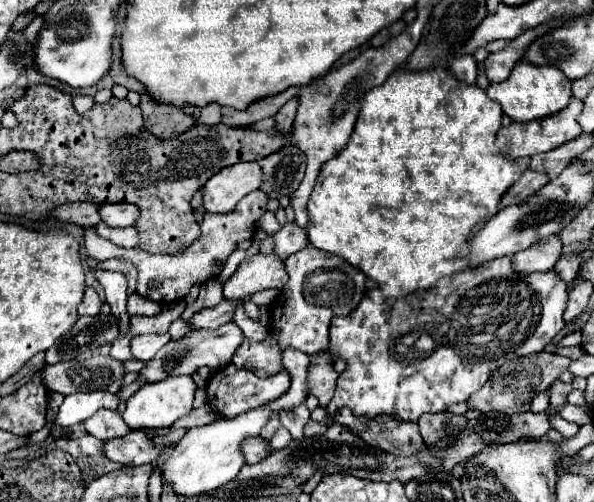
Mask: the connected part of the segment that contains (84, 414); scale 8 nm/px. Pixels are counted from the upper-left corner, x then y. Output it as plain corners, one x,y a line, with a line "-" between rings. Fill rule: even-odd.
91,391
91,393
73,393
73,395
67,395
65,401
61,403
59,411
57,411
55,425
71,427
71,425
83,423
99,407
107,407
107,409
115,411
119,407
119,401
117,401
115,395
111,395
107,391

